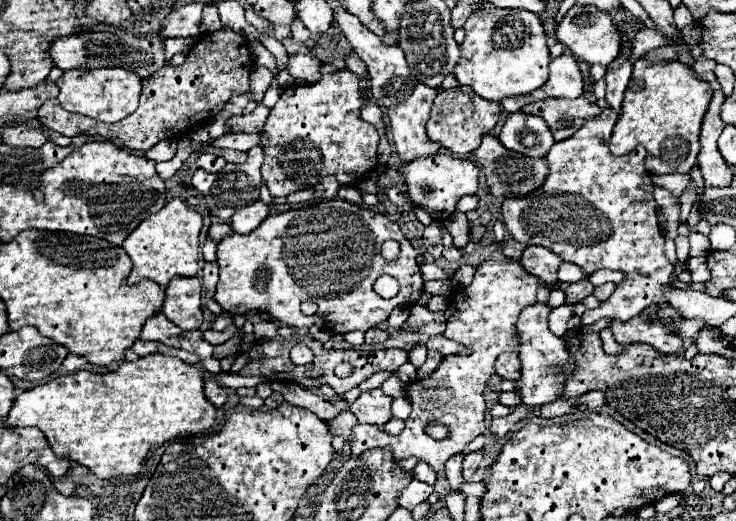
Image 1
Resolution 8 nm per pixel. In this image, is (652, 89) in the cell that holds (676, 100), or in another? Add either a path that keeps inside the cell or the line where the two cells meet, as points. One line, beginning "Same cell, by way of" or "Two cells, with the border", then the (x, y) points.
Same cell, by way of (663, 89)

